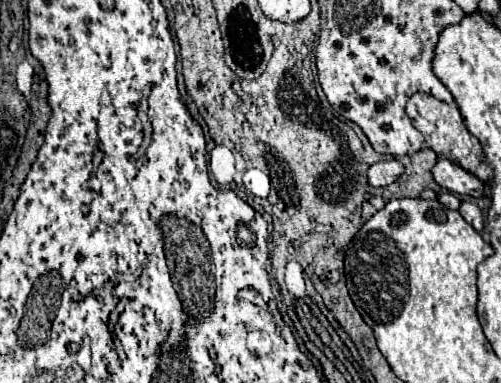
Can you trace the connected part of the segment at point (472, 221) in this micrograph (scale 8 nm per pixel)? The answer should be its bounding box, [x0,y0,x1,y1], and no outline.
[460,202,484,232]

